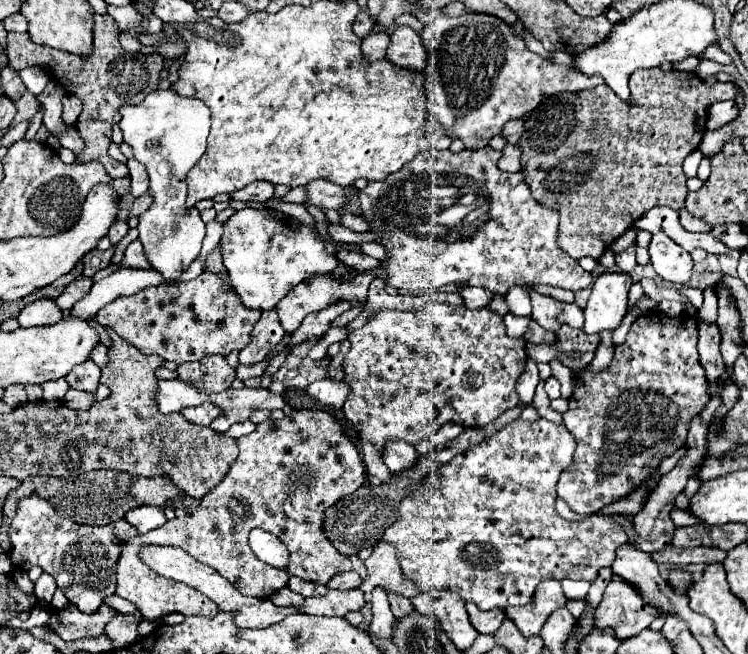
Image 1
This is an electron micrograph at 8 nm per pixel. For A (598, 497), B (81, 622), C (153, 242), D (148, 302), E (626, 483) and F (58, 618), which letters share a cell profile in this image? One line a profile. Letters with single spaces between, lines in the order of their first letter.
A E
B F
C
D

